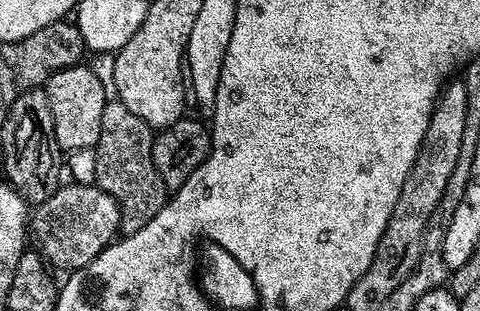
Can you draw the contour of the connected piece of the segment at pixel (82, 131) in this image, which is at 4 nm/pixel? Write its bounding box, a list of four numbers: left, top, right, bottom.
[46,64,107,153]

